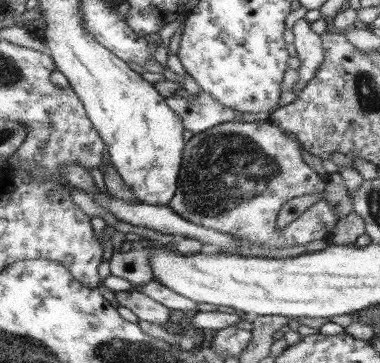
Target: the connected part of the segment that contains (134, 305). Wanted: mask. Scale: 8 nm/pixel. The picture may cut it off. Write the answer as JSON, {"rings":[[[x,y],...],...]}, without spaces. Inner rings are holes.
{"rings":[[[133,289],[117,291],[115,292],[115,298],[119,305],[129,309],[134,315],[139,317],[139,320],[160,326],[169,323],[171,310],[165,305],[157,303],[151,297],[139,293],[139,291]]]}

